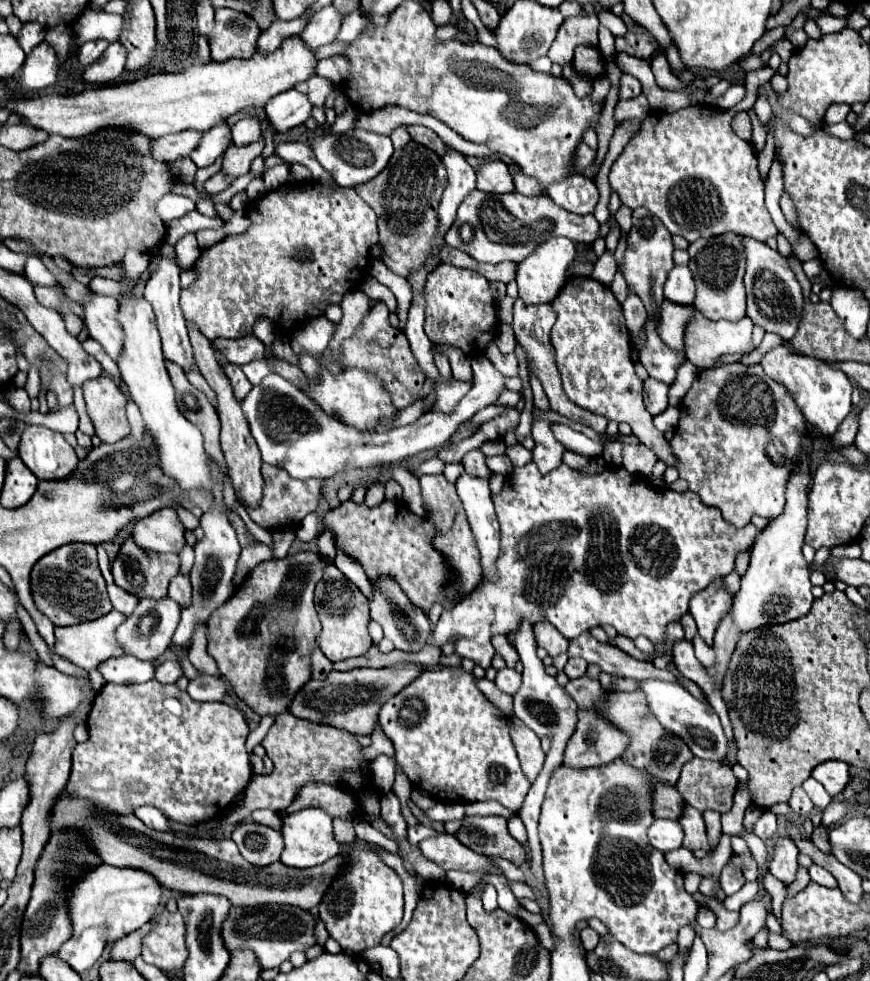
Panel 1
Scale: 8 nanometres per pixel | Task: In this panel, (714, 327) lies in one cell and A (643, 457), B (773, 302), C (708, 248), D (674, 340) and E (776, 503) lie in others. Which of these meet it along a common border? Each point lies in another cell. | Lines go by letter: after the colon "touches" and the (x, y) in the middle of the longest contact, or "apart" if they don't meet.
A: apart
B: touches (750, 320)
C: touches (720, 319)
D: touches (684, 330)
E: touches (707, 368)

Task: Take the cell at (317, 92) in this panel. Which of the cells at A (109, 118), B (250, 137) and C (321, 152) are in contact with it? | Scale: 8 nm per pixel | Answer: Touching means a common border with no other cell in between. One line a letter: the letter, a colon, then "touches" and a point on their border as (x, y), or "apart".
A: touches (303, 80)
B: apart
C: apart

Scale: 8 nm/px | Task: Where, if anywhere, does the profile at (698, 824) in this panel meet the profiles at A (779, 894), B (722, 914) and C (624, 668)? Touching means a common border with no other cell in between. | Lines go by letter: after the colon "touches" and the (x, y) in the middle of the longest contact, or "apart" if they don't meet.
A: apart
B: apart
C: apart

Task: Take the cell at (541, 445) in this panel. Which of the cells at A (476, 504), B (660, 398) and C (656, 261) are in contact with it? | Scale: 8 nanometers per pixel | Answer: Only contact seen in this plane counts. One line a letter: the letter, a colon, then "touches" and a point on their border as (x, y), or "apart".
A: apart
B: apart
C: apart

